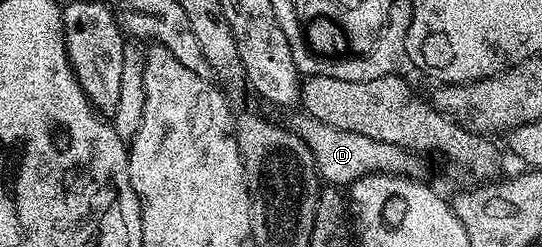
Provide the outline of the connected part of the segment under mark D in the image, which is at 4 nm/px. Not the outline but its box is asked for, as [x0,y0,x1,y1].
[292,113,427,189]

